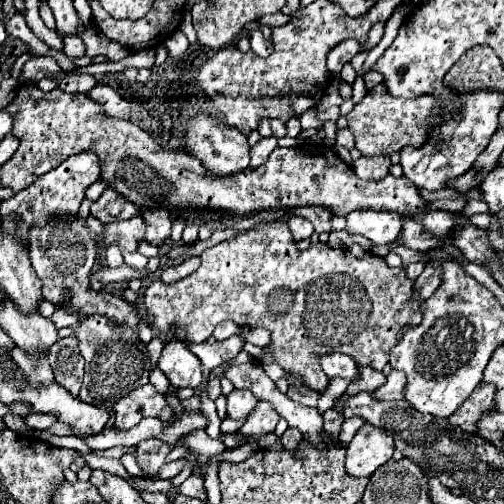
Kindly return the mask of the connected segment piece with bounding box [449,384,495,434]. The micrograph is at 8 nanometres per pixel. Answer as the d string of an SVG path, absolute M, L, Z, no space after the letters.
M479 384L473 390L471 398L467 398L461 404L461 408L455 414L449 416L449 424L459 426L467 434L477 434L479 432L477 422L481 420L481 416L495 410L493 396L495 396L495 386L491 386L491 384Z

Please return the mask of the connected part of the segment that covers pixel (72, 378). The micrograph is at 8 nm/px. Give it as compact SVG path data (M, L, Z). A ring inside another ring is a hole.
M69 336L57 340L49 348L49 362L55 374L55 382L65 390L69 390L71 396L77 396L83 380L83 366L85 366L85 360L77 346L77 338Z

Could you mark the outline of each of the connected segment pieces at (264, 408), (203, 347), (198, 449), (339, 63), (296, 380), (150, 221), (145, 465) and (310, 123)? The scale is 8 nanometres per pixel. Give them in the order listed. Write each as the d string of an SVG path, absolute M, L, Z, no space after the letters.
M259 402L255 406L255 410L249 414L247 422L243 424L241 434L251 436L253 440L259 440L263 434L273 432L275 426L277 426L277 422L279 422L277 410L269 402Z
M231 336L223 342L217 342L215 338L209 338L201 344L193 344L193 342L187 342L187 344L189 344L189 350L201 360L205 370L211 372L213 368L233 360L241 352L245 340L241 336Z
M205 430L191 432L189 438L185 438L183 442L187 442L189 444L189 452L197 454L197 456L215 456L215 454L221 454L225 450L221 440L209 438Z
M341 42L339 46L335 46L335 50L331 50L331 54L327 56L327 68L333 74L339 74L341 68L351 62L351 58L361 50L361 44L357 42Z
M285 374L287 378L287 384L289 384L289 390L287 390L287 396L301 404L301 406L309 406L309 408L317 408L317 400L319 400L319 392L317 390L311 390L303 384L303 380L299 376L291 376L291 374Z
M165 206L141 208L141 218L147 224L145 240L155 244L155 246L163 246L163 242L171 236L171 216L169 216L169 210Z
M145 440L137 446L137 462L143 474L153 476L165 464L165 456L171 452L171 446L159 440Z
M315 108L310 109L306 111L305 113L303 113L299 117L299 120L300 120L302 128L305 128L305 127L320 127L321 128L324 124L317 118Z

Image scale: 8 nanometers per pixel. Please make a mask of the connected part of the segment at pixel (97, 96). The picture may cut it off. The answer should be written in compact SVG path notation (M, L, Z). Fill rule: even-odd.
M97 84L89 96L99 102L103 106L103 110L107 110L107 114L111 114L113 118L121 118L121 120L129 120L129 102L125 98L121 98L113 88Z

